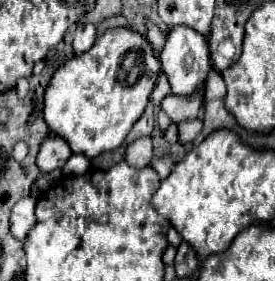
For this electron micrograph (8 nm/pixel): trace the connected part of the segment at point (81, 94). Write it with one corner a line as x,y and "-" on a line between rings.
108,29
92,49
66,61
54,73
44,93
44,119
56,135
64,137
74,153
96,157
116,149
142,117
162,67
146,35
130,29

